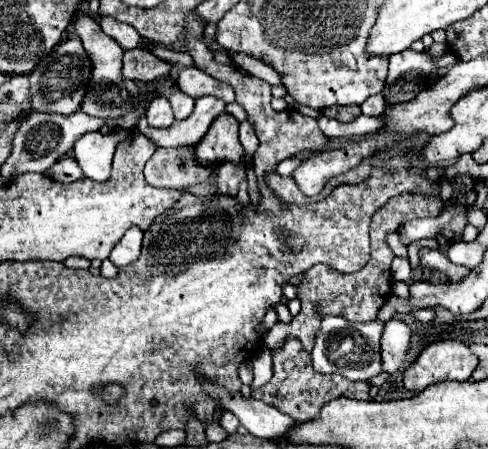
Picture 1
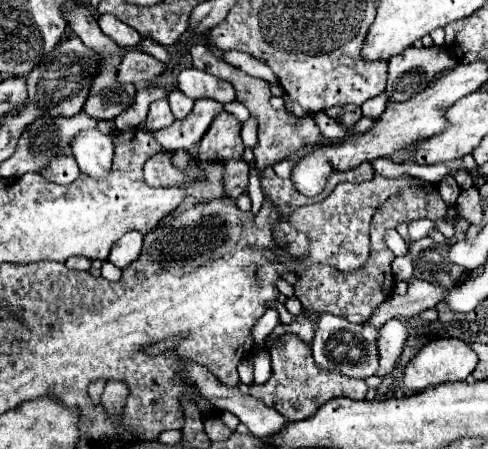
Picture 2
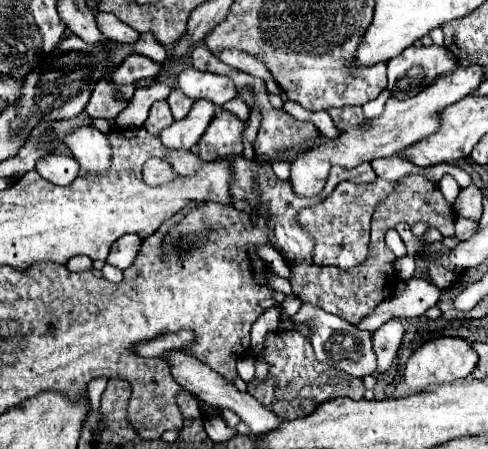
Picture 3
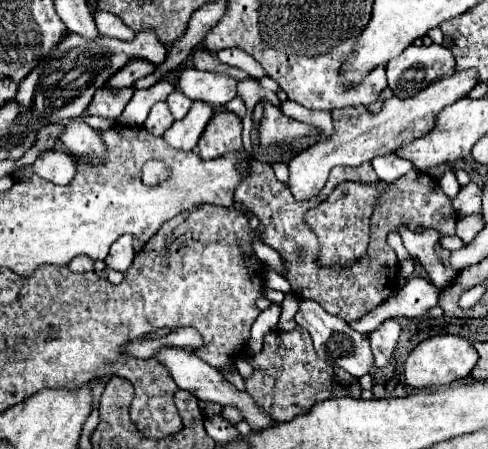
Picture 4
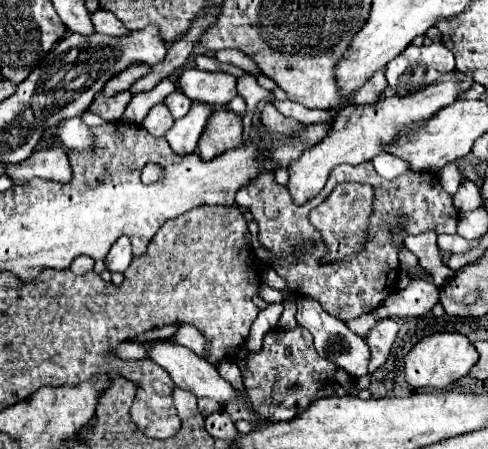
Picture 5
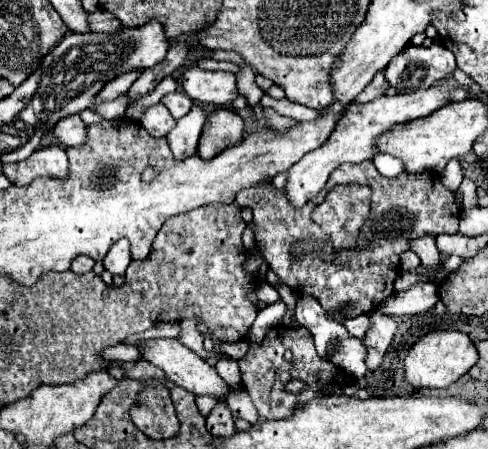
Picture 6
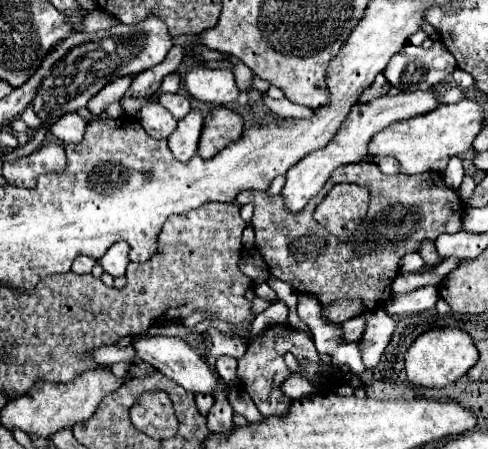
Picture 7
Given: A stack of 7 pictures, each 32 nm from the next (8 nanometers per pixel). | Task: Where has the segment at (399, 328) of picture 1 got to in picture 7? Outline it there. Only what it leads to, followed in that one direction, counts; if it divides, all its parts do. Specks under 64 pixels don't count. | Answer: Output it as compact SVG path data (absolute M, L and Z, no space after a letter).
M376 308L372 312L364 312L364 318L368 320L366 332L360 340L360 344L364 348L364 364L366 364L366 368L376 368L386 346L392 340L396 322L392 316L380 312L380 308Z

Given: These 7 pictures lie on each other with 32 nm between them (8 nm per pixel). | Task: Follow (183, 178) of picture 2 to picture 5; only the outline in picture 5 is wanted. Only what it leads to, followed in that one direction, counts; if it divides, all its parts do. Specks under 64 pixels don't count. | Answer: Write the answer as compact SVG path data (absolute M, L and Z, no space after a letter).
M146 164L142 170L142 182L144 184L154 184L164 176L164 168L160 164Z

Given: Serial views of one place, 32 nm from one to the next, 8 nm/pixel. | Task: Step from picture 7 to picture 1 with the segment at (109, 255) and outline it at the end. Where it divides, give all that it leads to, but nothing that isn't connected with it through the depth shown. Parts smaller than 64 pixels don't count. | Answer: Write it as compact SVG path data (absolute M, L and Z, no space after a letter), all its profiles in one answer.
M130 226L110 252L112 264L114 266L132 264L140 254L140 246L142 246L142 230L138 226Z

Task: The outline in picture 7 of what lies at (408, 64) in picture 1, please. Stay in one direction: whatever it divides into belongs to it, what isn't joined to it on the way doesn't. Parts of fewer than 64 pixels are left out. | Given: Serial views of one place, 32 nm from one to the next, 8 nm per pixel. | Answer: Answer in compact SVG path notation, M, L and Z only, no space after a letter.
M436 40L430 50L406 44L396 56L392 56L384 76L400 92L414 92L440 84L454 72L454 68L454 56L444 48L440 40Z

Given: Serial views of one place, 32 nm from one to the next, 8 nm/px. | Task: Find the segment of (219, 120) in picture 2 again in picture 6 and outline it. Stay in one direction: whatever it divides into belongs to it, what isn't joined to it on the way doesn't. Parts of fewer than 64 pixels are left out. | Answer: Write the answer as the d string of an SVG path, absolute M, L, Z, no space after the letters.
M216 108L208 114L208 120L204 124L200 142L198 142L198 154L202 160L212 160L226 148L236 146L244 136L244 120L228 108Z

